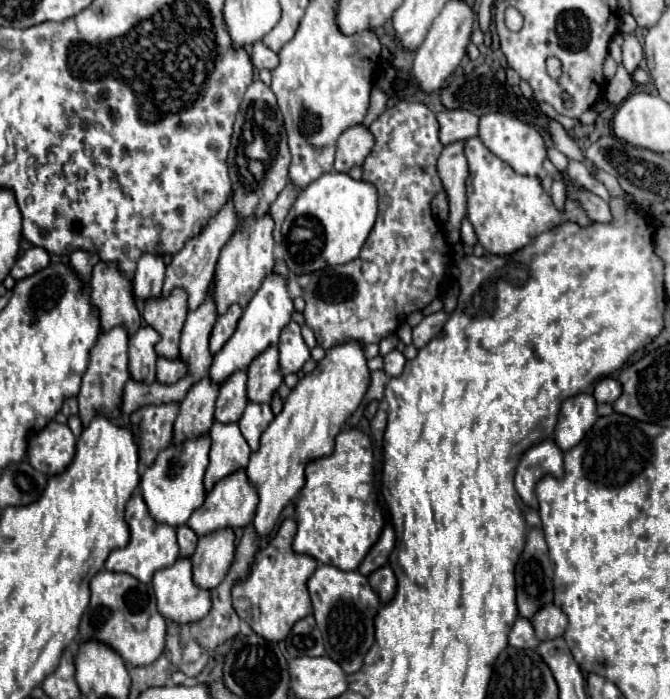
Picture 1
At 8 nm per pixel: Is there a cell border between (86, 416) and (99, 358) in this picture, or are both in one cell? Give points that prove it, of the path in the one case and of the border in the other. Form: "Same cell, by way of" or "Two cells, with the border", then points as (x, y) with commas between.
Same cell, by way of (93, 400), (93, 363)

